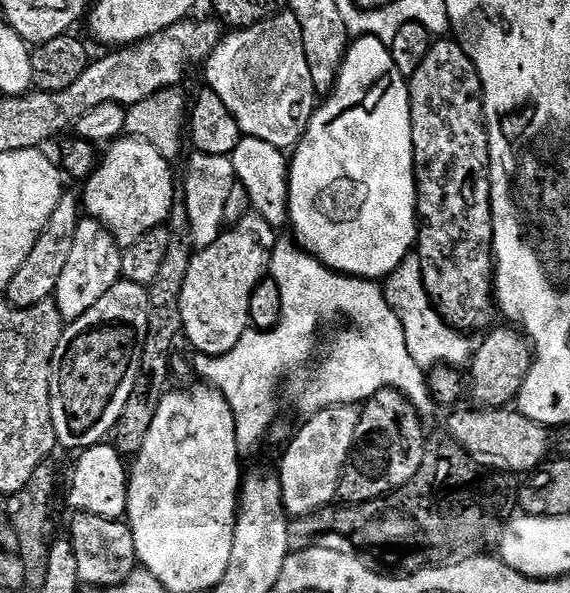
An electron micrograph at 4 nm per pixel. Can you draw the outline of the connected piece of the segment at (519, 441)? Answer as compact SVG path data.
M478 406L469 407L459 407L449 413L451 416L446 420L446 428L450 432L447 433L449 439L456 441L483 468L507 474L529 474L542 467L551 455L552 436L545 423L509 407L485 410Z

